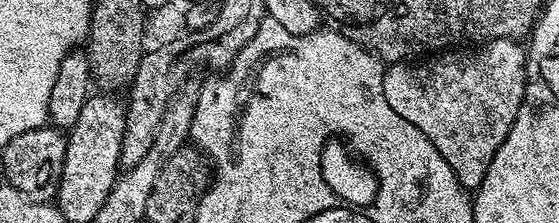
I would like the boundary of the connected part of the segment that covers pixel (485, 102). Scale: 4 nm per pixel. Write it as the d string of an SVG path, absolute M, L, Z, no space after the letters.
M503 38L475 48L440 52L425 57L425 62L393 62L385 69L386 102L426 136L465 191L474 192L486 180L486 172L520 111L528 79L526 50L520 45Z

